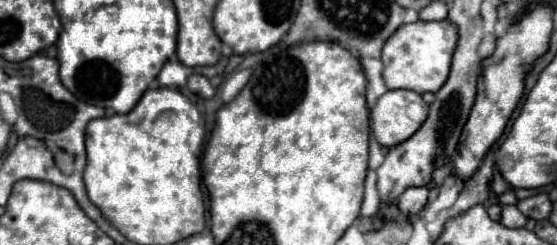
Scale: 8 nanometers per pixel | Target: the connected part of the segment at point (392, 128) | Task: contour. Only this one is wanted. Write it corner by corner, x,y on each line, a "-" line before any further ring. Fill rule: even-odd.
389,90
371,110
371,130
375,140
385,148
405,142
425,122
427,110
429,104
423,102
421,94
411,90
-
409,104
415,104
417,108
407,108

